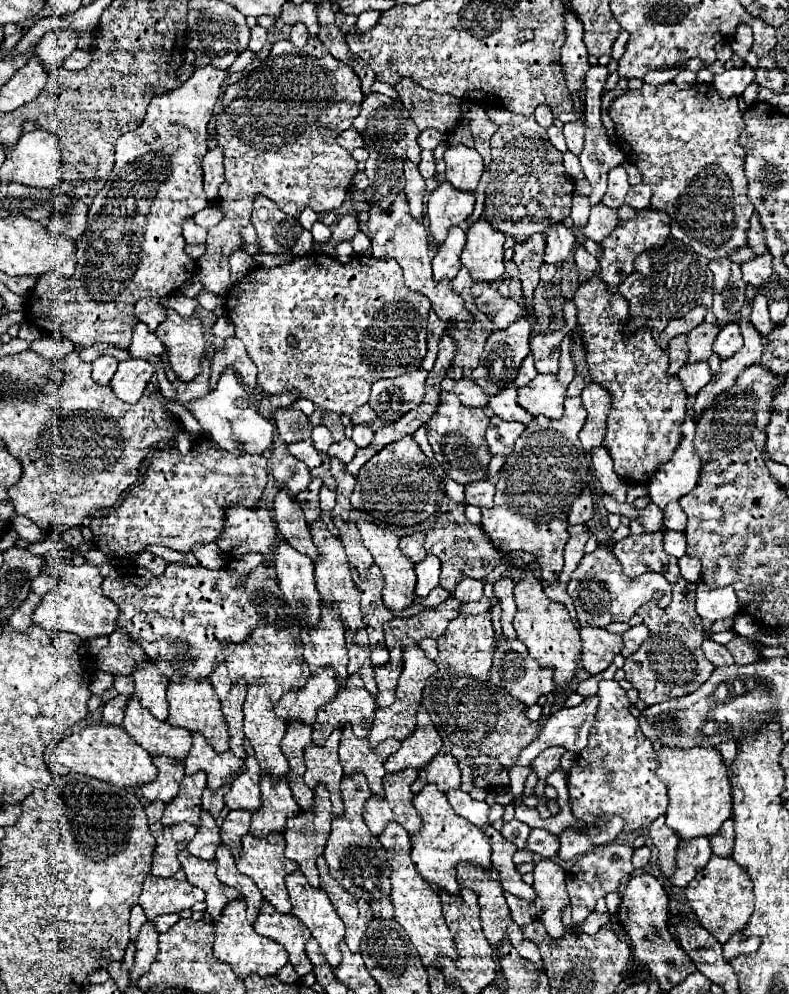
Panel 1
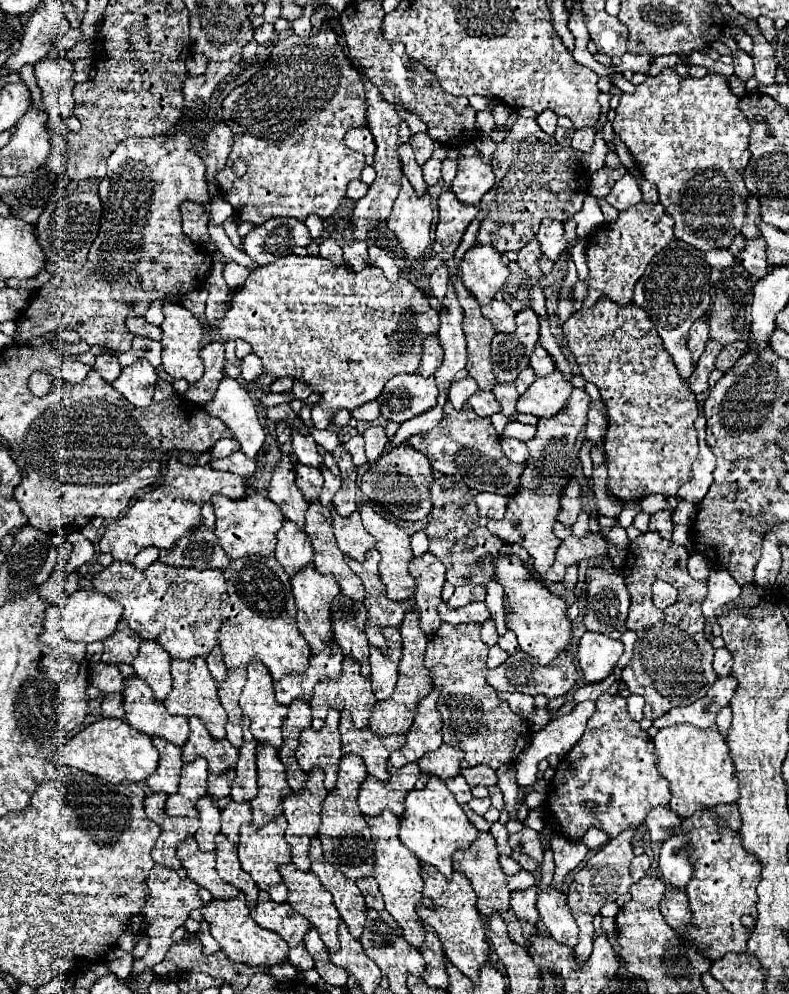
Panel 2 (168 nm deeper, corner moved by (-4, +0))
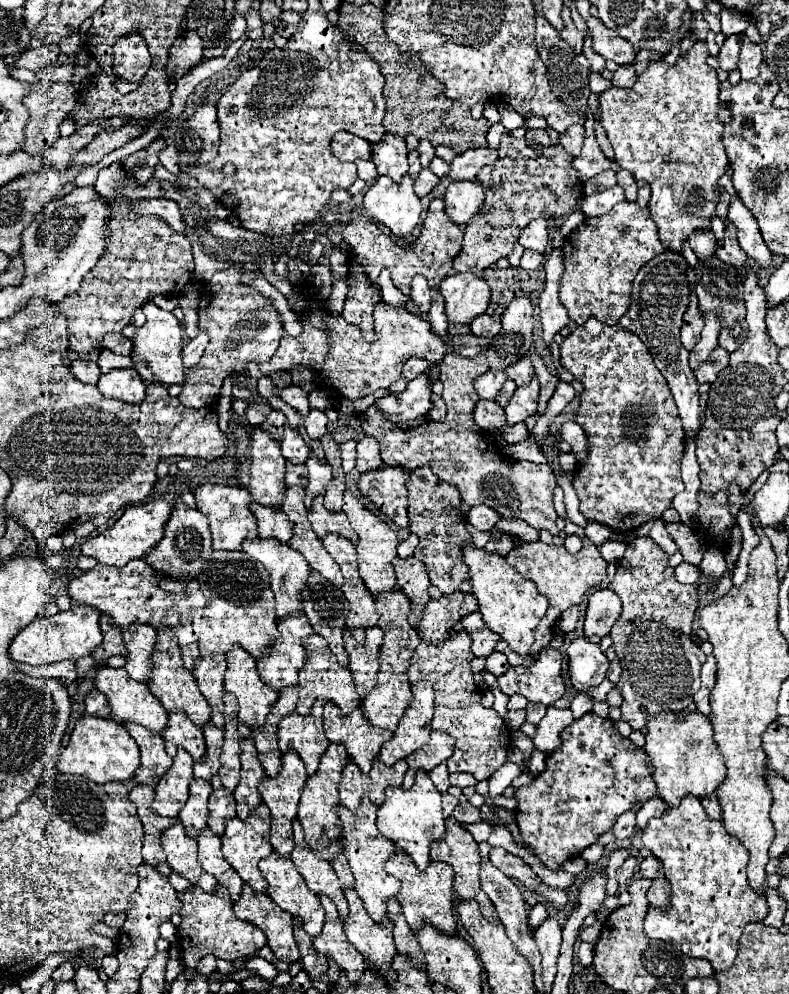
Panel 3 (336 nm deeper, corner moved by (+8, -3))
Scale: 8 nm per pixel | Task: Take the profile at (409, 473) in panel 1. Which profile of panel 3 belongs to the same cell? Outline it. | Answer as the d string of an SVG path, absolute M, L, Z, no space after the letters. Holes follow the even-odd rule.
M382 466L360 476L358 492L390 516L396 526L408 528L408 478L410 470L404 470L402 466Z

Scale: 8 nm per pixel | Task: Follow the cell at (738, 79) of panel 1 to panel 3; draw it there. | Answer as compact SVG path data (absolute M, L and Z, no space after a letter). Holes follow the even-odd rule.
M728 36L726 42L724 42L724 46L720 48L718 62L720 62L720 68L726 70L726 72L736 70L736 66L738 66L738 52L740 52L738 42L740 42L738 36Z

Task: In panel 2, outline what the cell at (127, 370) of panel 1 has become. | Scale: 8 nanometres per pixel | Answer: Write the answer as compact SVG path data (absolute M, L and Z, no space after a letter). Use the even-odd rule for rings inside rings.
M138 359L136 363L124 367L120 377L112 385L132 405L148 407L152 403L156 379L158 375L154 367L146 359Z

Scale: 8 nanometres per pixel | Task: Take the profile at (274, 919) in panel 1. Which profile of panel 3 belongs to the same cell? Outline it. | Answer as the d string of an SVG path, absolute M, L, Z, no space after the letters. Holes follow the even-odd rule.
M244 884L240 902L234 904L234 914L240 920L246 920L258 926L260 930L264 930L268 938L268 946L272 948L278 960L292 964L300 958L296 942L292 938L294 918L284 910L280 910L280 906L272 902L272 898L268 898L266 894L254 892L248 884Z

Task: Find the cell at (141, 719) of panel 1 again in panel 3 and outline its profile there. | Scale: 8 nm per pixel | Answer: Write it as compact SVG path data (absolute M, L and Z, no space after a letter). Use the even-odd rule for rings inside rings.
M102 668L102 670L98 670L94 682L96 682L96 688L106 694L108 704L112 708L110 716L116 722L120 722L120 724L136 722L136 724L148 728L150 732L158 732L158 734L166 730L166 726L168 726L168 712L154 698L154 694L150 692L150 688L146 684L140 684L140 682L132 680L128 676L128 672L124 672L124 668L118 668L118 670L114 670L114 668Z

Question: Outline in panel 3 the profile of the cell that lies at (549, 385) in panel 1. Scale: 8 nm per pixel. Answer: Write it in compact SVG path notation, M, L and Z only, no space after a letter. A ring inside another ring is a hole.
M536 376L532 378L528 386L516 388L514 396L510 398L508 406L504 408L508 424L524 422L528 416L534 416L538 412L538 392L540 392L540 384Z

